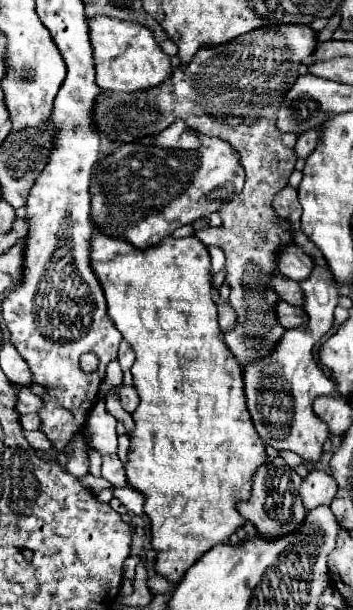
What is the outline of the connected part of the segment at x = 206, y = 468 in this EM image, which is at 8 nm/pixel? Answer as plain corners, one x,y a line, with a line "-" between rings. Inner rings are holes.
93,226
89,250
91,268
105,292
107,316
135,352
131,374
141,402
133,412
135,430
125,470
129,484
145,496
143,510
151,518
151,544
157,552
157,572
173,584
183,578
201,554
215,544
229,542
229,536
245,524
235,504
247,498
253,472
267,460
265,444
247,410
241,364
227,350
223,338
219,338
217,306
211,300
211,258
207,250
195,236
181,240
165,238
159,246
139,250
125,238
107,236
97,226

